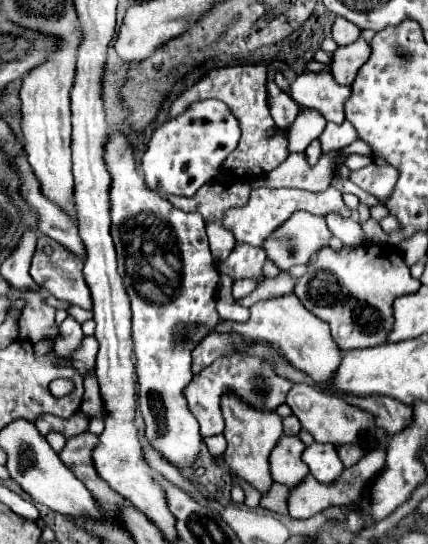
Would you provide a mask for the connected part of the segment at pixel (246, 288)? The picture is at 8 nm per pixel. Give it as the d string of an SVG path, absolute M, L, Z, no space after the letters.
M235 282L233 284L233 296L235 296L235 300L241 300L247 294L251 294L255 288L257 288L255 282Z

